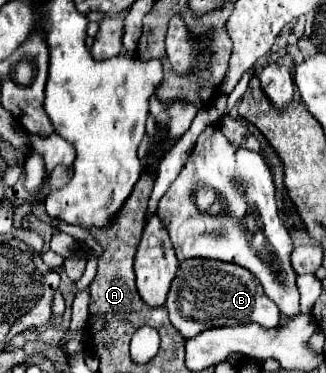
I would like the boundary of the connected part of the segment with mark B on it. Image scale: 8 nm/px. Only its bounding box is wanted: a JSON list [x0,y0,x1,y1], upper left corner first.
[165,259,281,337]

